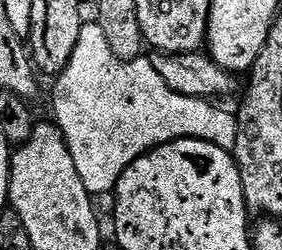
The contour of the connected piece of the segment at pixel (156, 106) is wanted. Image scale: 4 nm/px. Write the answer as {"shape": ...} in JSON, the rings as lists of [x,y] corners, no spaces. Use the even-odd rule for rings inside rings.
{"shape":[[[89,21],[82,26],[79,33],[79,41],[75,41],[75,53],[71,53],[71,61],[67,61],[67,65],[62,69],[60,75],[56,76],[53,87],[53,115],[57,127],[63,133],[63,137],[67,141],[67,149],[71,149],[71,161],[75,161],[75,169],[79,173],[79,178],[83,180],[83,189],[87,189],[87,193],[94,197],[105,195],[116,188],[117,183],[123,177],[123,173],[127,170],[136,159],[141,155],[146,155],[149,151],[154,151],[156,147],[162,147],[168,143],[174,143],[177,139],[202,139],[208,143],[214,143],[226,149],[232,148],[233,140],[237,136],[237,117],[232,110],[224,111],[223,108],[217,107],[216,102],[207,99],[196,99],[195,97],[183,97],[179,93],[175,93],[165,84],[163,77],[159,77],[159,73],[155,73],[155,65],[152,58],[142,57],[139,59],[121,59],[113,54],[112,49],[107,45],[107,37],[103,37],[103,29],[96,21]]]}

